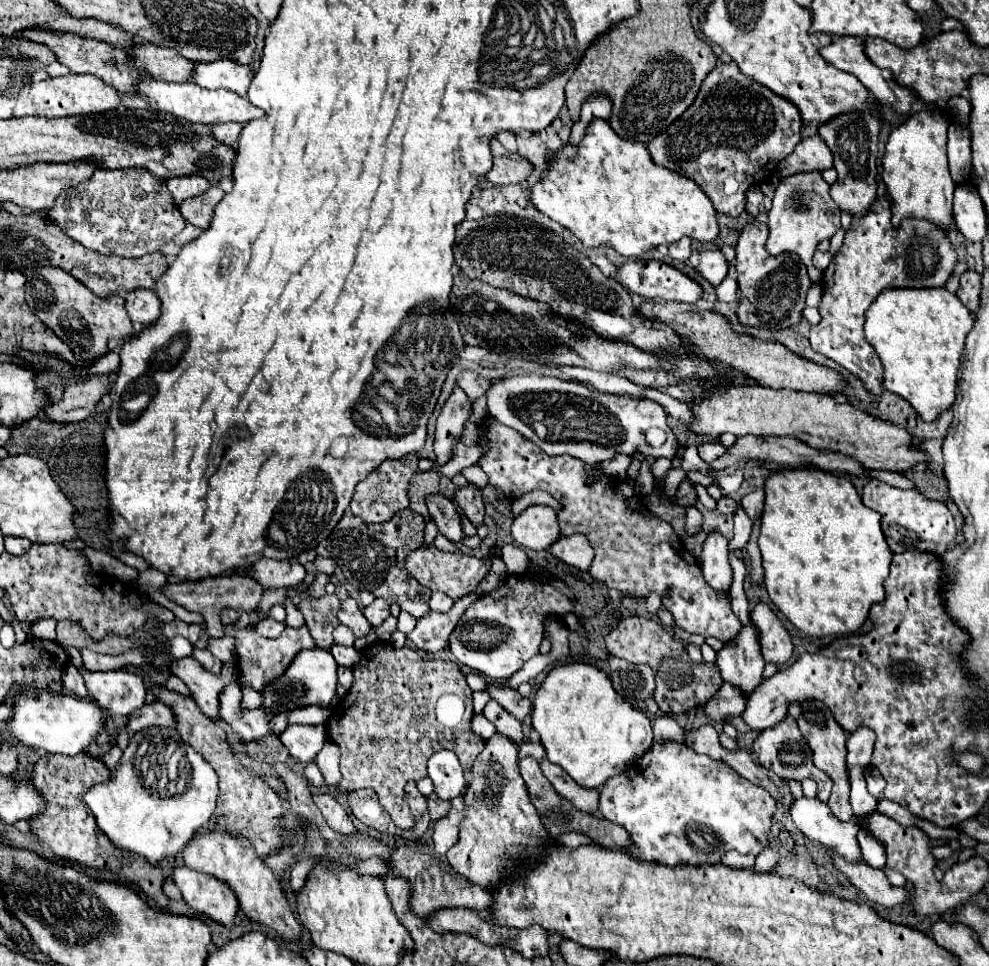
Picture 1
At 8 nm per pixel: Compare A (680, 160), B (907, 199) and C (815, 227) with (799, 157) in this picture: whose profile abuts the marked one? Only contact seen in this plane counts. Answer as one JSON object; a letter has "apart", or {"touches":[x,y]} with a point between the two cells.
{"A":{"touches":[787,155]},"B":"apart","C":{"touches":[801,172]}}

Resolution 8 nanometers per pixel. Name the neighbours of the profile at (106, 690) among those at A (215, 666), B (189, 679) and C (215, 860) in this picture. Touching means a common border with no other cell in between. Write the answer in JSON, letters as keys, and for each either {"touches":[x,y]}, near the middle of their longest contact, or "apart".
{"A":"apart","B":"apart","C":"apart"}

